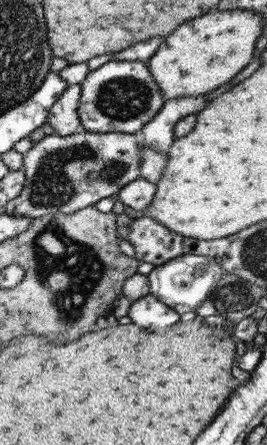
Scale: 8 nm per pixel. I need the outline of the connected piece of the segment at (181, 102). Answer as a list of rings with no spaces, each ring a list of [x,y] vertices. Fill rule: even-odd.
[[[212,91],[199,95],[186,95],[170,99],[163,104],[163,107],[151,118],[141,130],[144,134],[146,147],[152,147],[154,151],[169,151],[174,140],[174,128],[176,124],[190,114],[197,114],[210,104]]]

